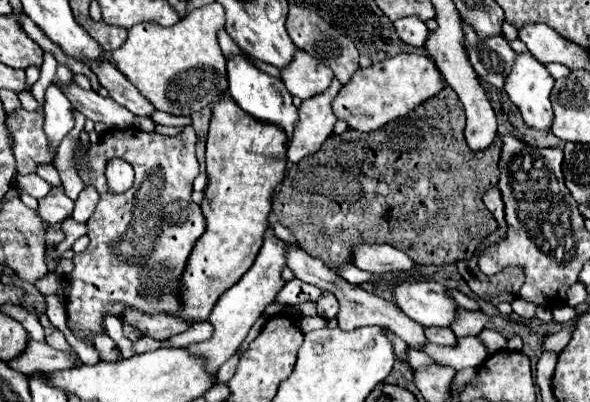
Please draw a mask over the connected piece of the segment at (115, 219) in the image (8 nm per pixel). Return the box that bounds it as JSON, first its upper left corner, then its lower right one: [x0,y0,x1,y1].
[66,125,206,341]

